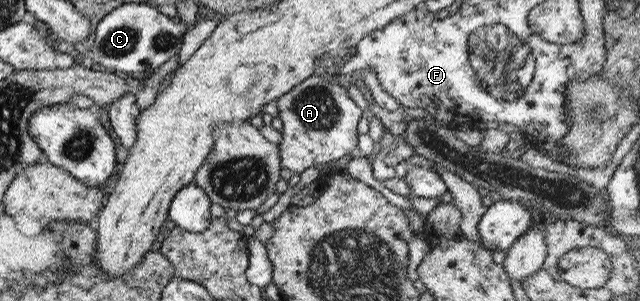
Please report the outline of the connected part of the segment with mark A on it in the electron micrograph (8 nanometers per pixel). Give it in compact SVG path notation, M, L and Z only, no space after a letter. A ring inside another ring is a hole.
M310 75L298 85L292 86L286 93L280 94L274 101L277 117L282 122L281 138L277 144L279 167L300 174L304 169L318 168L330 161L352 154L357 149L357 123L363 115L354 101L348 98L345 84L328 82L326 75Z

